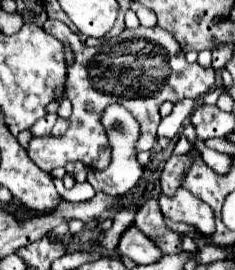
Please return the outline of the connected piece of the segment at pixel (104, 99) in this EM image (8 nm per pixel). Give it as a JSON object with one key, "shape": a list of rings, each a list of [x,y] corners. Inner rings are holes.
{"shape":[[[48,19],[42,27],[58,41],[72,45],[74,53],[74,63],[68,65],[66,77],[66,97],[72,101],[72,125],[62,137],[32,137],[28,145],[30,159],[48,173],[54,167],[64,167],[74,161],[82,161],[94,171],[108,167],[112,151],[108,149],[108,133],[104,133],[104,127],[100,125],[100,113],[104,113],[108,105],[124,105],[138,119],[140,141],[136,141],[136,151],[150,151],[156,143],[156,127],[162,119],[158,111],[160,103],[164,97],[168,99],[166,89],[170,89],[170,101],[176,103],[184,97],[202,97],[216,81],[216,71],[212,67],[206,69],[198,63],[188,63],[178,41],[160,27],[124,29],[118,37],[112,37],[98,47],[84,45],[62,21]]]}

